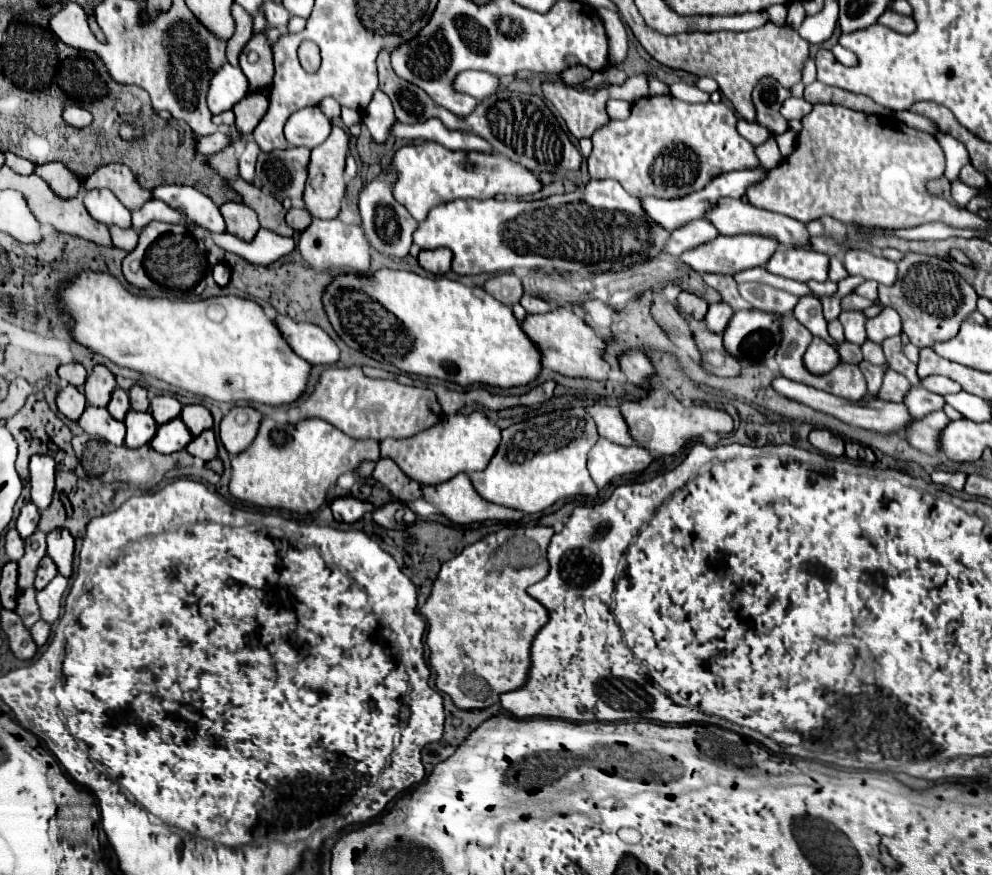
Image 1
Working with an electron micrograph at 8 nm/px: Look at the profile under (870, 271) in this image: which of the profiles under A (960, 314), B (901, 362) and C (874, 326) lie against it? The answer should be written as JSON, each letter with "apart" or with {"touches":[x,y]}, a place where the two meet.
{"A":{"touches":[895,279]},"B":"apart","C":"apart"}

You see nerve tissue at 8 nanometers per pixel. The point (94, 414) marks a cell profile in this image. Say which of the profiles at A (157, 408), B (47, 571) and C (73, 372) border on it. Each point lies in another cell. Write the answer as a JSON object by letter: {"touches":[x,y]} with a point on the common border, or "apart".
{"A":"apart","B":"apart","C":"apart"}

